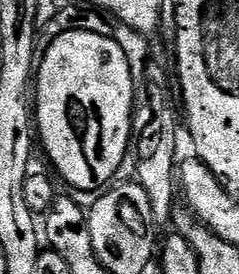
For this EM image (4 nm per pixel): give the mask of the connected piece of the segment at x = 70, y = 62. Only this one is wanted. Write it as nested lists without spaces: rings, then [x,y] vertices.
[[[69,31],[54,36],[51,41],[47,52],[44,55],[42,52],[37,63],[37,106],[33,111],[37,120],[37,135],[52,165],[69,186],[79,191],[98,192],[106,188],[112,182],[110,179],[122,169],[127,146],[131,147],[133,143],[131,106],[135,103],[135,80],[125,53],[108,34]]]

